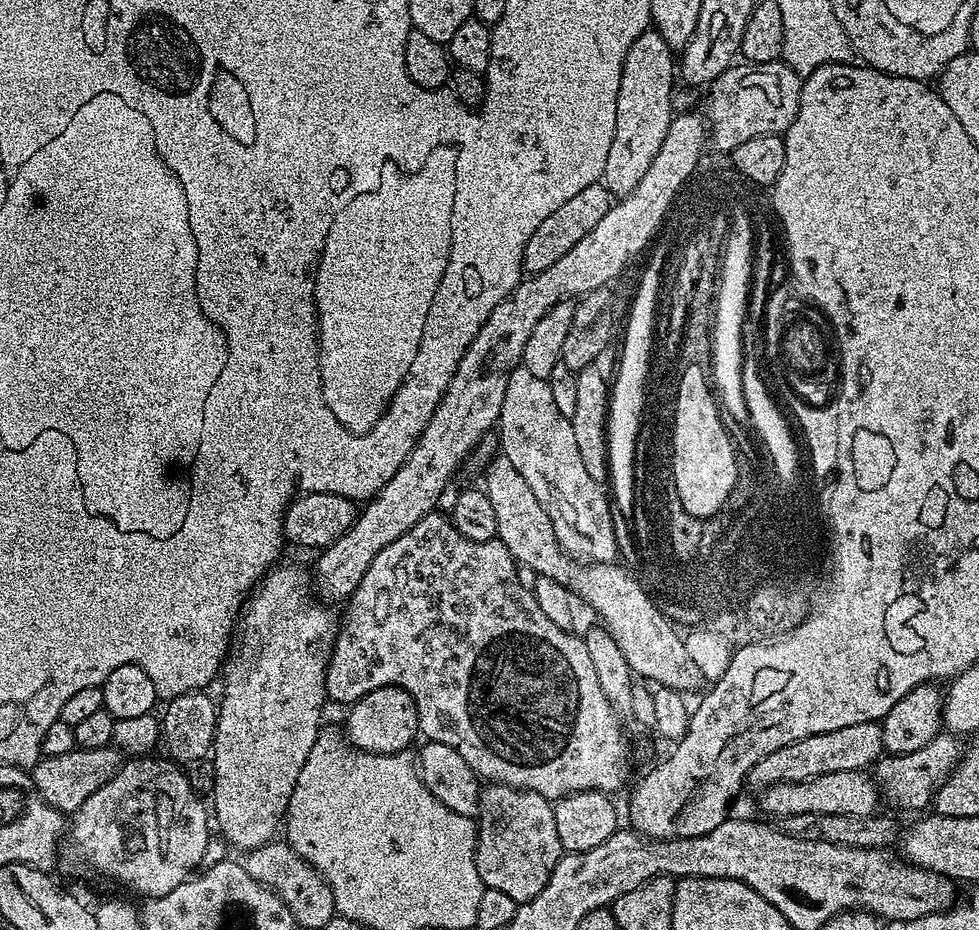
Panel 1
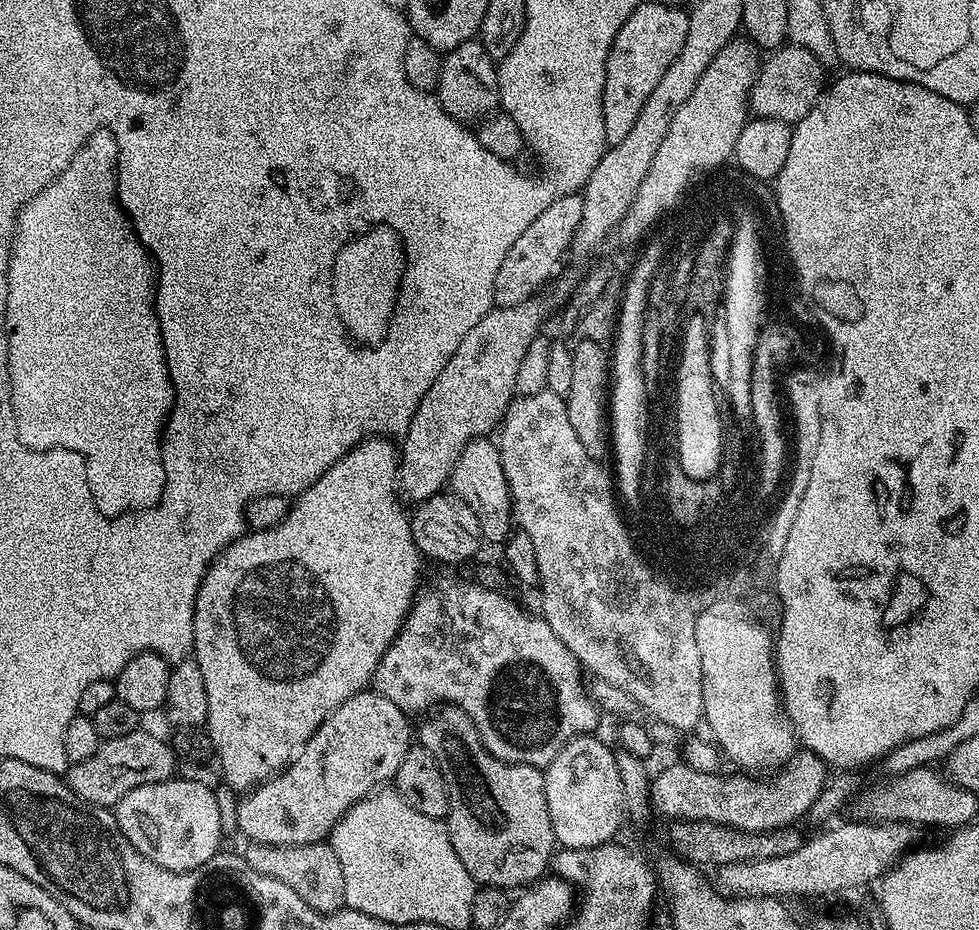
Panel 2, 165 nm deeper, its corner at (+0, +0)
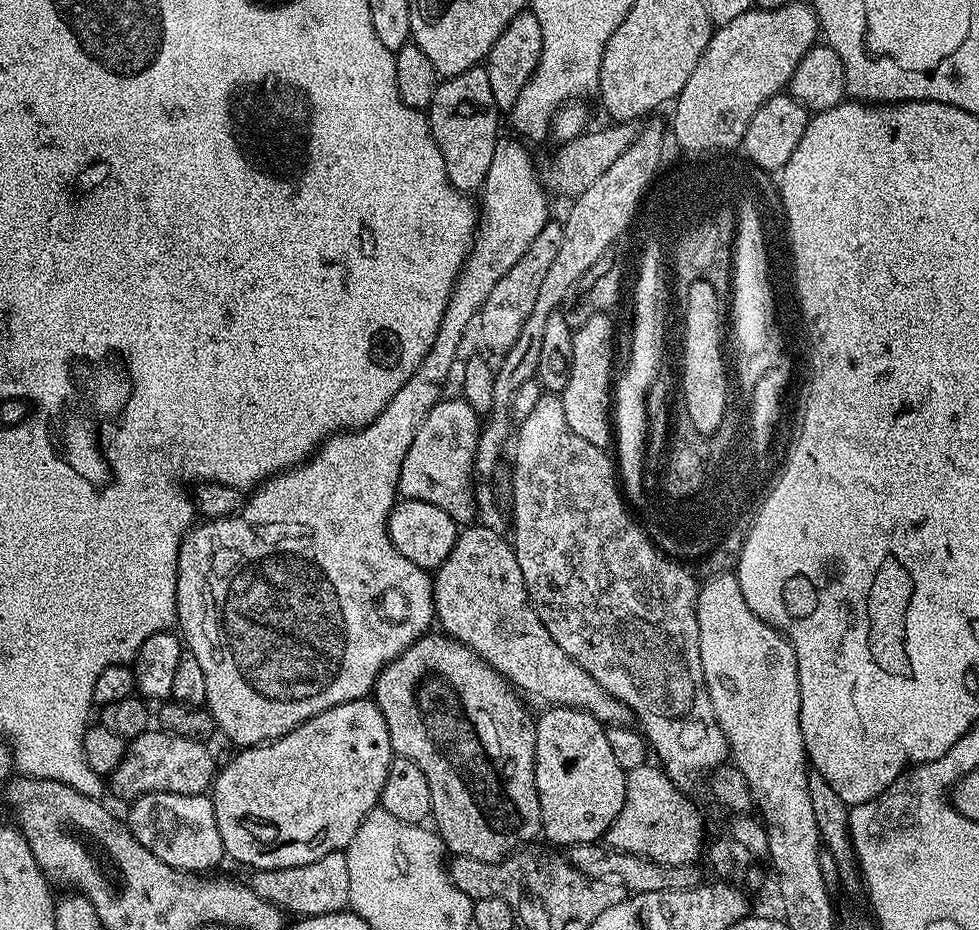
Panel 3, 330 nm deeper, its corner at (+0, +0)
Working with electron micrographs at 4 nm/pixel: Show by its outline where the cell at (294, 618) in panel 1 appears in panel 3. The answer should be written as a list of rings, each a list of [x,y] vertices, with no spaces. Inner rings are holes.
[[[507,134],[501,135],[494,146],[494,155],[490,157],[490,170],[486,174],[482,191],[479,193],[478,204],[478,227],[476,229],[476,239],[472,242],[472,248],[468,251],[468,256],[464,259],[464,269],[460,272],[456,285],[452,288],[452,293],[448,299],[446,310],[442,314],[442,322],[438,334],[434,338],[434,346],[426,354],[422,366],[402,382],[402,390],[394,394],[394,398],[370,422],[365,428],[357,428],[347,432],[338,432],[334,436],[328,437],[315,452],[309,455],[303,464],[298,464],[286,472],[280,472],[276,476],[270,476],[263,481],[245,499],[240,511],[232,516],[218,518],[217,520],[204,520],[188,529],[184,540],[178,550],[178,578],[176,579],[176,619],[178,621],[178,632],[186,645],[187,651],[198,658],[202,666],[202,675],[206,677],[206,707],[216,720],[217,729],[220,729],[233,740],[236,746],[241,749],[251,748],[257,744],[266,744],[285,736],[287,732],[292,732],[300,724],[306,723],[310,718],[322,714],[339,704],[345,704],[351,700],[365,699],[375,689],[376,679],[380,677],[380,671],[393,660],[398,658],[408,649],[418,637],[425,635],[429,631],[428,627],[433,627],[436,611],[434,610],[434,598],[432,597],[432,576],[425,569],[414,566],[410,558],[402,558],[390,542],[388,533],[388,519],[390,510],[395,506],[400,487],[398,478],[400,477],[400,467],[402,458],[406,458],[406,450],[410,450],[410,442],[414,442],[414,434],[422,430],[422,422],[426,422],[426,414],[434,410],[434,406],[442,399],[440,387],[448,380],[448,375],[452,372],[452,367],[456,364],[456,355],[460,352],[460,347],[464,344],[464,331],[468,327],[473,327],[474,321],[480,315],[480,308],[490,298],[490,290],[494,290],[498,278],[526,254],[530,242],[538,235],[538,230],[542,226],[550,223],[548,216],[549,193],[546,191],[539,175],[537,165],[532,165],[532,156],[524,149],[525,141],[511,140]]]

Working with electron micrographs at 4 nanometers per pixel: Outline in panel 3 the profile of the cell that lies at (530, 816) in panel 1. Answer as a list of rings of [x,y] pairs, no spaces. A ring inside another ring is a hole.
[[[447,634],[432,635],[418,637],[380,671],[374,699],[386,718],[393,753],[410,758],[430,782],[430,820],[445,849],[456,856],[496,864],[531,845],[542,832],[536,789],[536,720],[524,709],[517,689],[468,645]]]

